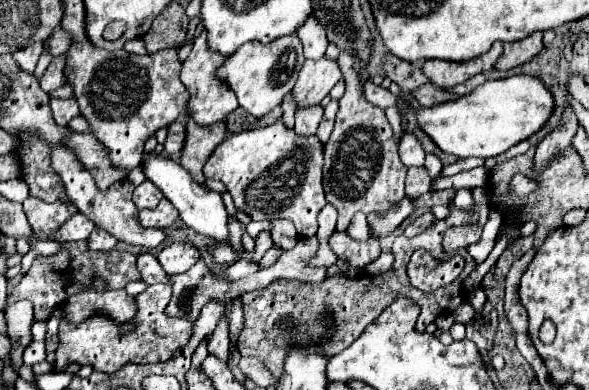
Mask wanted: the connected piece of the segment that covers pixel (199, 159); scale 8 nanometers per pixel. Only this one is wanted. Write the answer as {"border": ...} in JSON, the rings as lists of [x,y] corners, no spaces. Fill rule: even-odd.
{"border":[[[193,118],[187,120],[187,140],[181,150],[181,166],[199,182],[205,184],[203,166],[207,156],[225,140],[227,126],[225,122],[217,122],[213,126],[199,126]]]}

